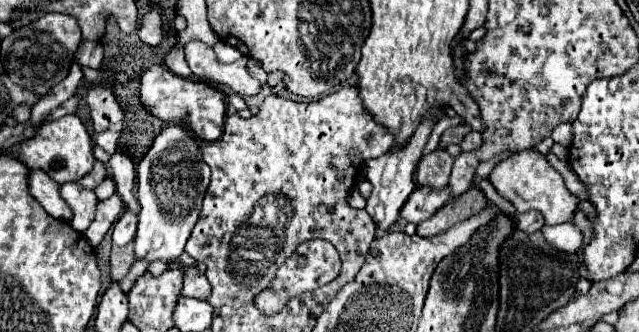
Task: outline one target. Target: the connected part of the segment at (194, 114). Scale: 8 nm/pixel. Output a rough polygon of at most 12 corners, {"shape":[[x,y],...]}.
{"shape":[[163,65],[141,77],[141,103],[205,141],[223,133],[225,101]]}

